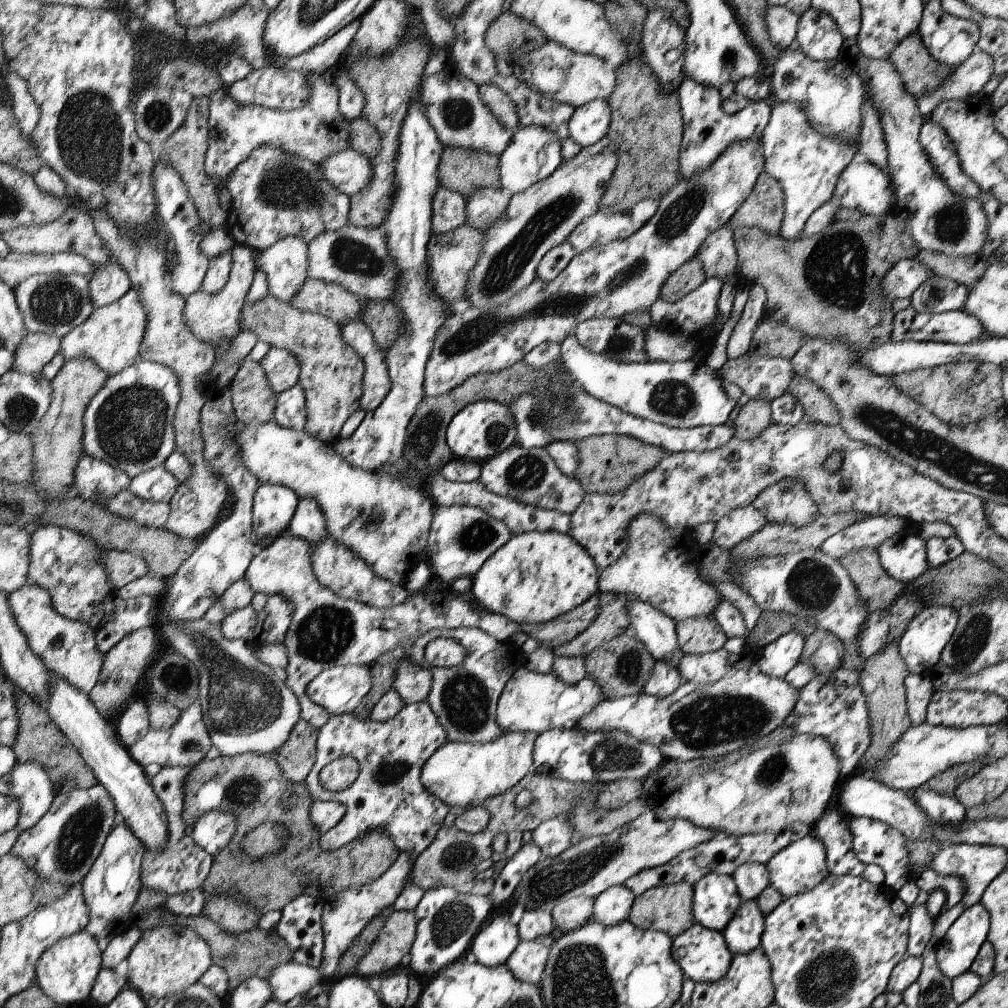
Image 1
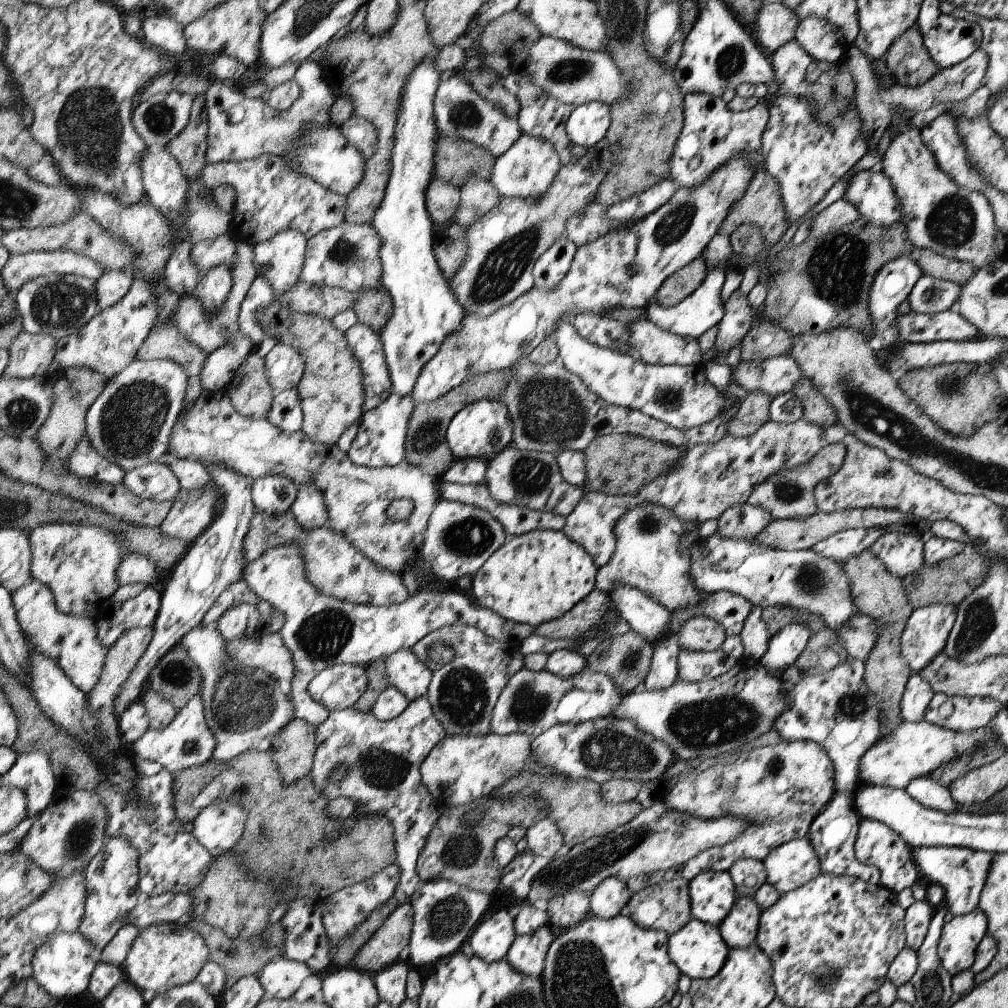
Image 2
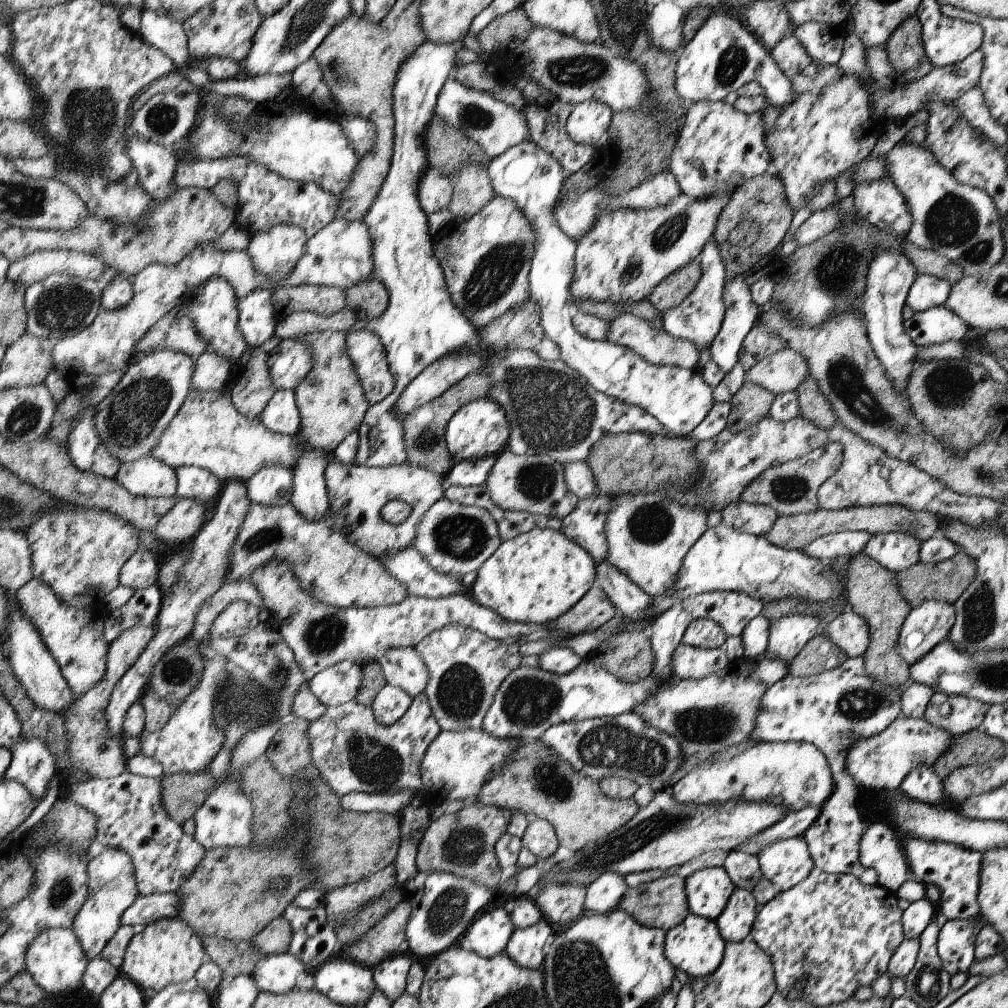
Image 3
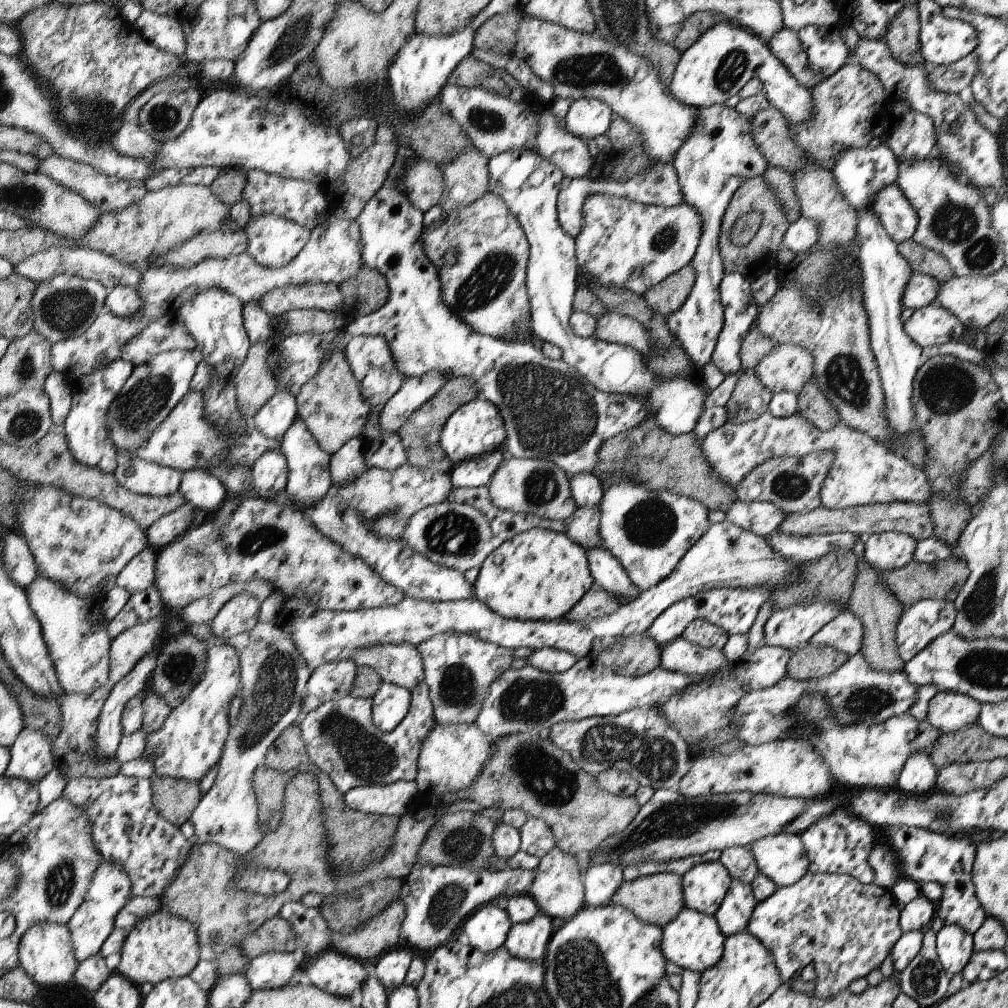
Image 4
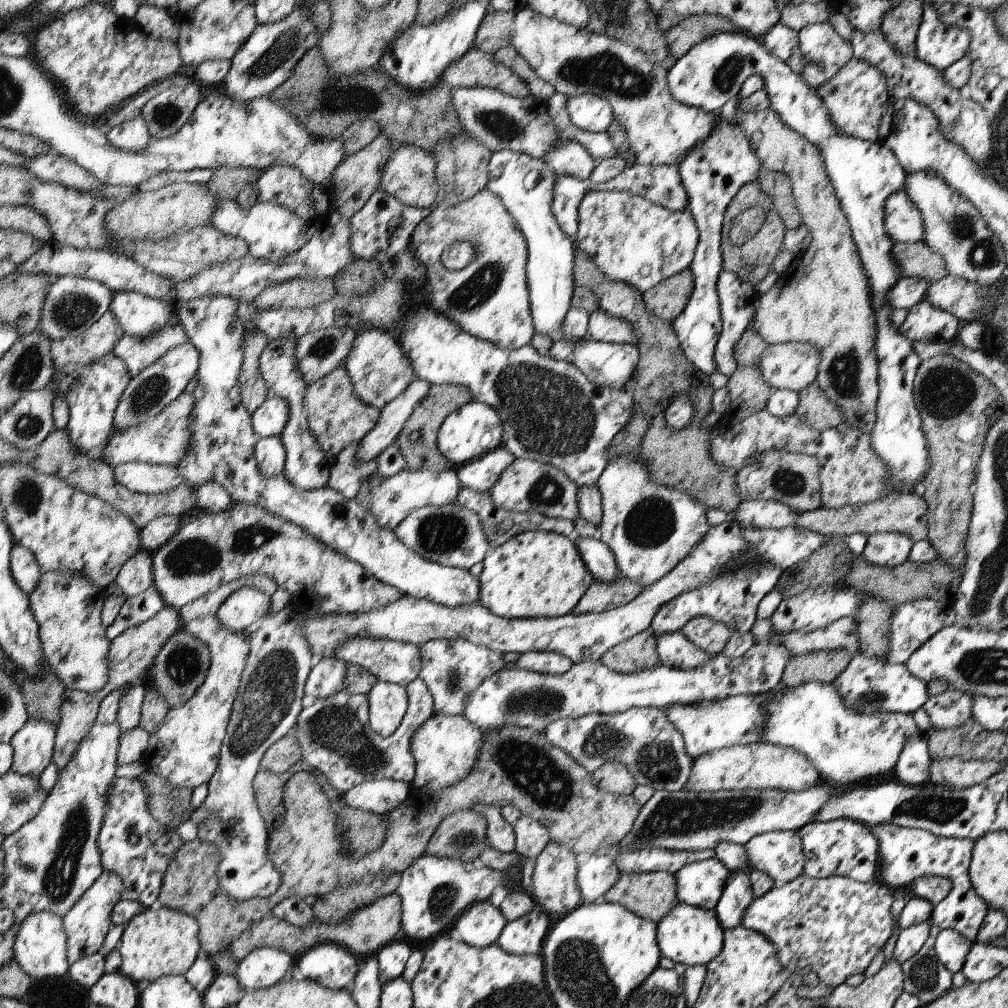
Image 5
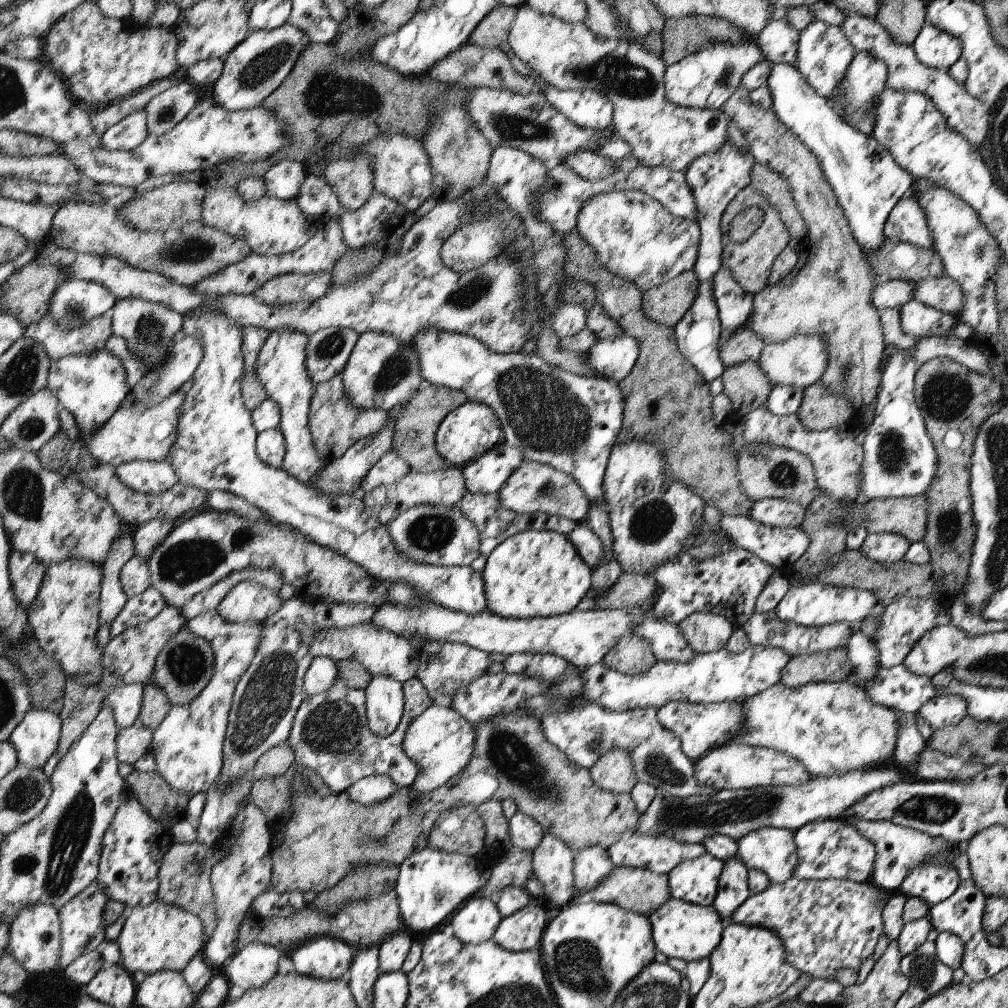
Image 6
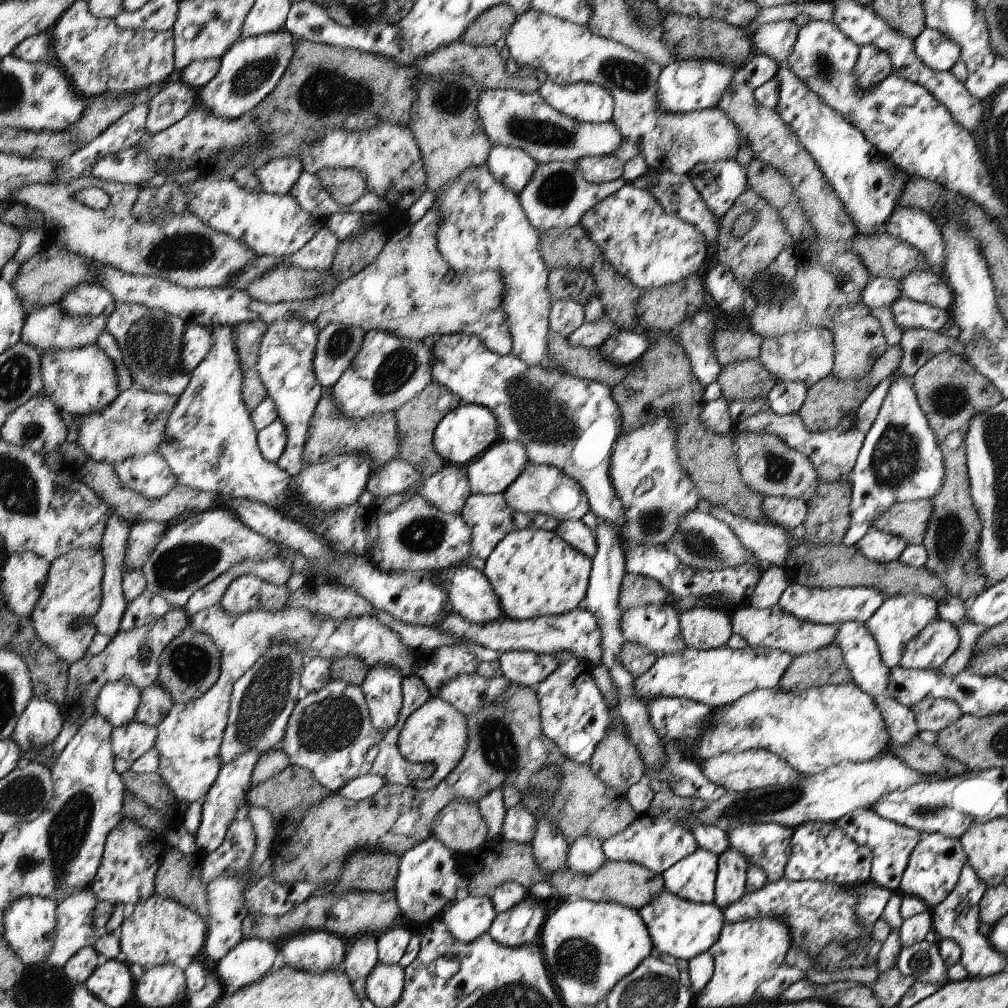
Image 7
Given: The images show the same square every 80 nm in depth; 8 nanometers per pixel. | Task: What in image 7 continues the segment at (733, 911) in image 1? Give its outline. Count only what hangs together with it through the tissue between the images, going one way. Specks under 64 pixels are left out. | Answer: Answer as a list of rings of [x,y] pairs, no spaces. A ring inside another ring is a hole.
[[[700,847],[663,872],[665,890],[695,903],[713,903],[720,856]]]

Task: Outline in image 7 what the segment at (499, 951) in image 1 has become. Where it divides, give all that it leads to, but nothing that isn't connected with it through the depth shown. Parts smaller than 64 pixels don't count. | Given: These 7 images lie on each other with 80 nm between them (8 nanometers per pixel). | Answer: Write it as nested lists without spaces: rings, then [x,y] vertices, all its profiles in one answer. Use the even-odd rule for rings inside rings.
[[[464,893],[454,903],[451,903],[441,914],[438,920],[446,924],[453,937],[465,943],[472,943],[493,926],[498,912],[490,897],[480,897],[478,893]]]

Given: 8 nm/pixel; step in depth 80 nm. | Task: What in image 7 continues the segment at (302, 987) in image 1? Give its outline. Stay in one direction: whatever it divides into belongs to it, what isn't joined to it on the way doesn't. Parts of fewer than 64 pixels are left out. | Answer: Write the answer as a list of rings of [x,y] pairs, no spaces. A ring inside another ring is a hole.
[[[256,937],[244,938],[224,959],[217,962],[217,976],[224,984],[222,988],[227,989],[228,986],[234,986],[234,988],[242,990],[254,983],[258,983],[269,974],[278,952],[278,944],[272,943],[270,940],[257,939]]]

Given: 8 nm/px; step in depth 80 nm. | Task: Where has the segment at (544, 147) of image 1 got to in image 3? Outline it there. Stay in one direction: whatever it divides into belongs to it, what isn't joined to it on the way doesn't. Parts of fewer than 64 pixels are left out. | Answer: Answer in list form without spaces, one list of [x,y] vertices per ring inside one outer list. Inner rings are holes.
[[[526,139],[520,144],[509,148],[504,154],[494,157],[488,166],[488,173],[492,178],[492,185],[498,197],[506,197],[515,200],[518,208],[530,220],[531,227],[537,232],[535,243],[535,256],[532,268],[529,272],[530,299],[534,299],[541,308],[541,324],[545,330],[543,338],[550,339],[559,348],[559,358],[565,361],[570,368],[586,377],[590,385],[593,385],[598,392],[616,400],[621,400],[629,405],[639,406],[645,409],[652,416],[665,426],[668,434],[672,437],[688,437],[689,434],[709,415],[714,408],[715,394],[702,377],[698,368],[687,369],[670,365],[653,365],[644,360],[640,354],[622,345],[610,341],[595,341],[582,336],[573,325],[575,307],[572,304],[569,286],[575,269],[575,250],[577,242],[566,236],[555,221],[555,208],[559,198],[559,192],[563,185],[563,168],[558,159],[544,150],[532,139]]]

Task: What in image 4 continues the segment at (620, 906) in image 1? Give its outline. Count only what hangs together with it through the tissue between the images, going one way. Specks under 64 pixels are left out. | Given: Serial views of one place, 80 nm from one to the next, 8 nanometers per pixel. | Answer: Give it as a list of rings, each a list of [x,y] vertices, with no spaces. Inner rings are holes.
[[[610,863],[592,865],[583,872],[583,881],[585,905],[605,907],[625,882],[624,868]]]

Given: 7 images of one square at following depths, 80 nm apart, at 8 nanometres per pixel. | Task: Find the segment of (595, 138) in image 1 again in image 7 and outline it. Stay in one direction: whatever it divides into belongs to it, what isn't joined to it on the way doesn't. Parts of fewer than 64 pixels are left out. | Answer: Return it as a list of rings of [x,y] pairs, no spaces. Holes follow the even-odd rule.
[[[542,78],[538,91],[558,112],[585,123],[609,123],[612,119],[610,91],[594,83],[559,85]]]

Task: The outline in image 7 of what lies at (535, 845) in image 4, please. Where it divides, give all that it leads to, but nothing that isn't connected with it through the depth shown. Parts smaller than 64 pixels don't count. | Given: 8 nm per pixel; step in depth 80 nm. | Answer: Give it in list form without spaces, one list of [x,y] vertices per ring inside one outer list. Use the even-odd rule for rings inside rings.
[[[521,804],[506,811],[501,836],[517,843],[532,842],[538,832],[537,818]]]

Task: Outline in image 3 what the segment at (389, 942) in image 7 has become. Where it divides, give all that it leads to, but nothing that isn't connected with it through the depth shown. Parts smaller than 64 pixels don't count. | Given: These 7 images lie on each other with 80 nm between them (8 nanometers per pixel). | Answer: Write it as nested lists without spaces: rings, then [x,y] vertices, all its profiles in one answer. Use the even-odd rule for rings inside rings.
[[[404,949],[372,968],[373,979],[377,988],[380,989],[392,1003],[404,995],[406,974],[408,974],[410,966],[412,966],[412,960],[408,958],[408,951]]]

